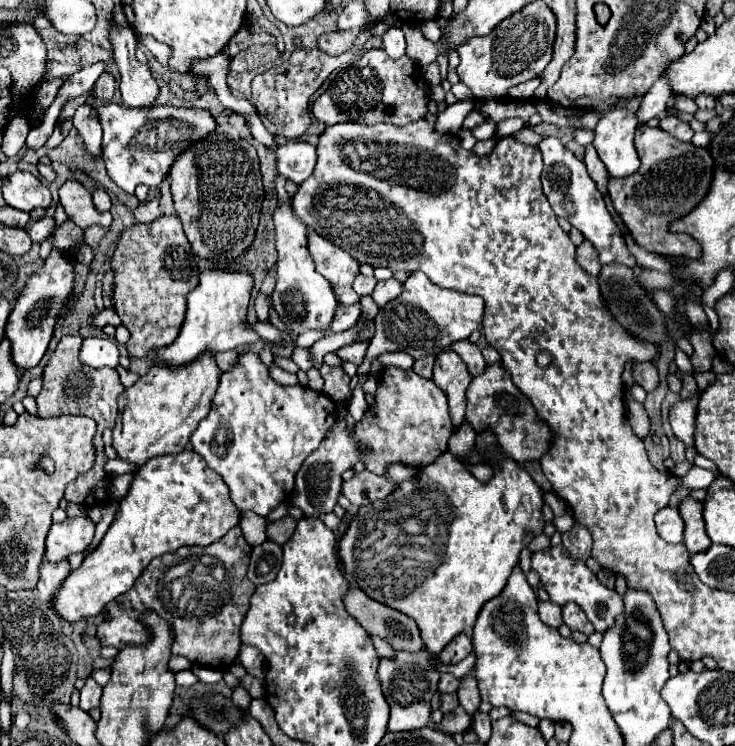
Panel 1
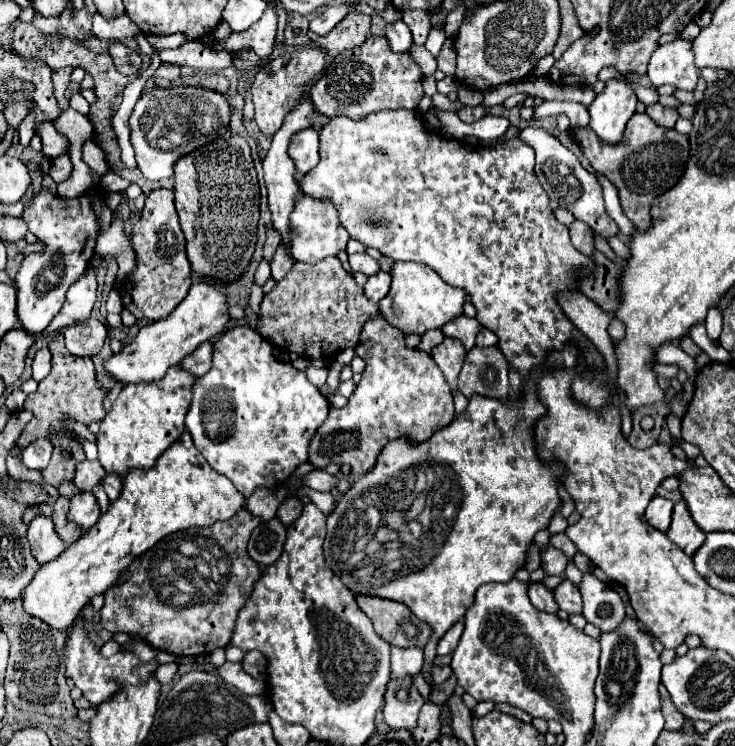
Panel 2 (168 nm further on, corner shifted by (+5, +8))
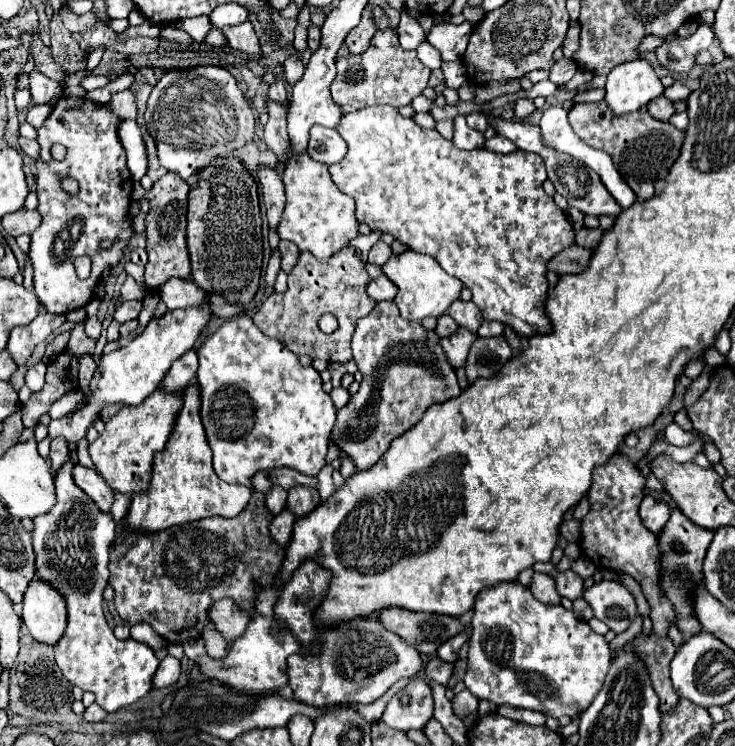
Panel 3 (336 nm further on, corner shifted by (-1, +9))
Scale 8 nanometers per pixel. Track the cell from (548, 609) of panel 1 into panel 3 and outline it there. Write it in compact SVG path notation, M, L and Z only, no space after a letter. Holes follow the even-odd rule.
M535 573L533 575L533 583L529 585L531 593L535 599L539 599L541 603L547 605L559 605L561 603L561 595L555 589L555 579L551 575L545 573Z

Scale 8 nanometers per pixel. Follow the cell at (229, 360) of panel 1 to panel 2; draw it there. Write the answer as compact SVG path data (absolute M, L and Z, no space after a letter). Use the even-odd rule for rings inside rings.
M211 342L201 344L195 352L191 352L189 356L185 356L185 360L181 360L179 366L183 370L191 372L195 378L203 376L211 368Z

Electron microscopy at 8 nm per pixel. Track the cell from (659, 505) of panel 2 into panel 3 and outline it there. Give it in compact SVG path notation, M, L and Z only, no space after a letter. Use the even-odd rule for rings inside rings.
M647 495L639 507L639 515L641 515L641 521L643 525L653 531L655 535L659 535L671 515L671 507L669 503L661 501L659 497L653 497L653 495Z

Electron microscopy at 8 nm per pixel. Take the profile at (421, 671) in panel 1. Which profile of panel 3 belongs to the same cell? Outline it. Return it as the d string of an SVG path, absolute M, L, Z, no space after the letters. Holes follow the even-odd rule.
M423 677L411 681L405 689L395 693L387 703L381 721L393 729L423 729L433 717L433 697L431 687Z

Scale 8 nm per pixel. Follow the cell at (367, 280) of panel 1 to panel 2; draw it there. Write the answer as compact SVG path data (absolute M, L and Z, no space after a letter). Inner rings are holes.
M361 252L361 254L351 254L349 256L349 264L355 272L363 272L367 276L371 274L377 274L379 272L379 262L375 258L371 258L367 252Z

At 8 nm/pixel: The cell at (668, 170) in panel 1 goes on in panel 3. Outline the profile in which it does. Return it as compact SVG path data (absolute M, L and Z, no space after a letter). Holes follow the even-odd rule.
M603 101L575 105L569 111L569 123L583 143L611 155L617 171L633 189L639 203L645 203L655 195L655 183L667 177L669 169L681 153L685 139L683 131L679 131L671 123L657 121L647 111L635 111L631 115L623 115L623 119L615 119L611 111L607 111Z

